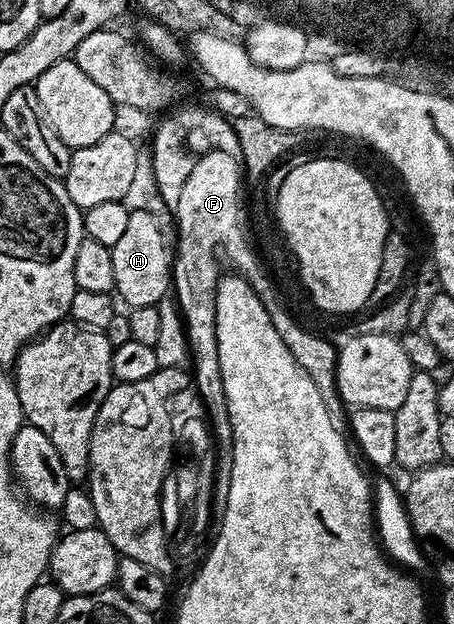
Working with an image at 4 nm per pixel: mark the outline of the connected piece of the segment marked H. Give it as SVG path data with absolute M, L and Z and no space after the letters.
M147 209L131 210L126 231L110 252L114 291L121 302L122 299L126 302L127 308L157 305L167 298L172 287L172 251L163 244L152 213Z

